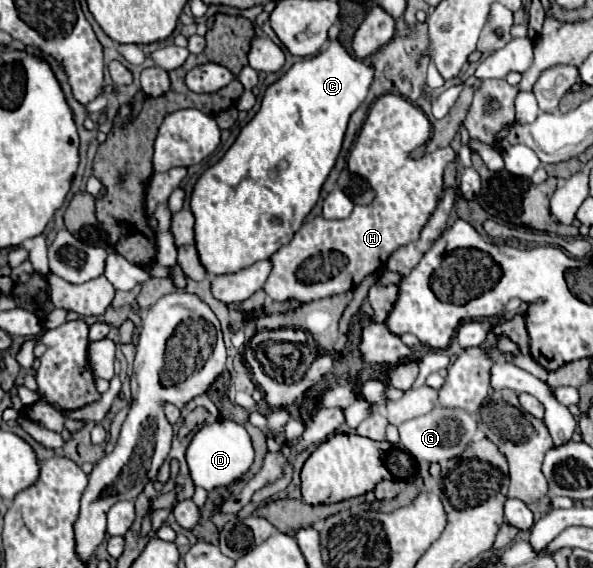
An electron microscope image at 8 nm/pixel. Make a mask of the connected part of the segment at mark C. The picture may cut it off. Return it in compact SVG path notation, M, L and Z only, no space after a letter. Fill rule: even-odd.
M331 40L325 50L295 62L267 88L259 112L241 128L225 156L201 174L191 192L189 206L195 216L195 248L209 274L235 274L257 260L271 258L281 246L291 242L305 216L317 204L321 186L339 156L347 120L365 100L371 82L373 68L351 56L337 40Z

